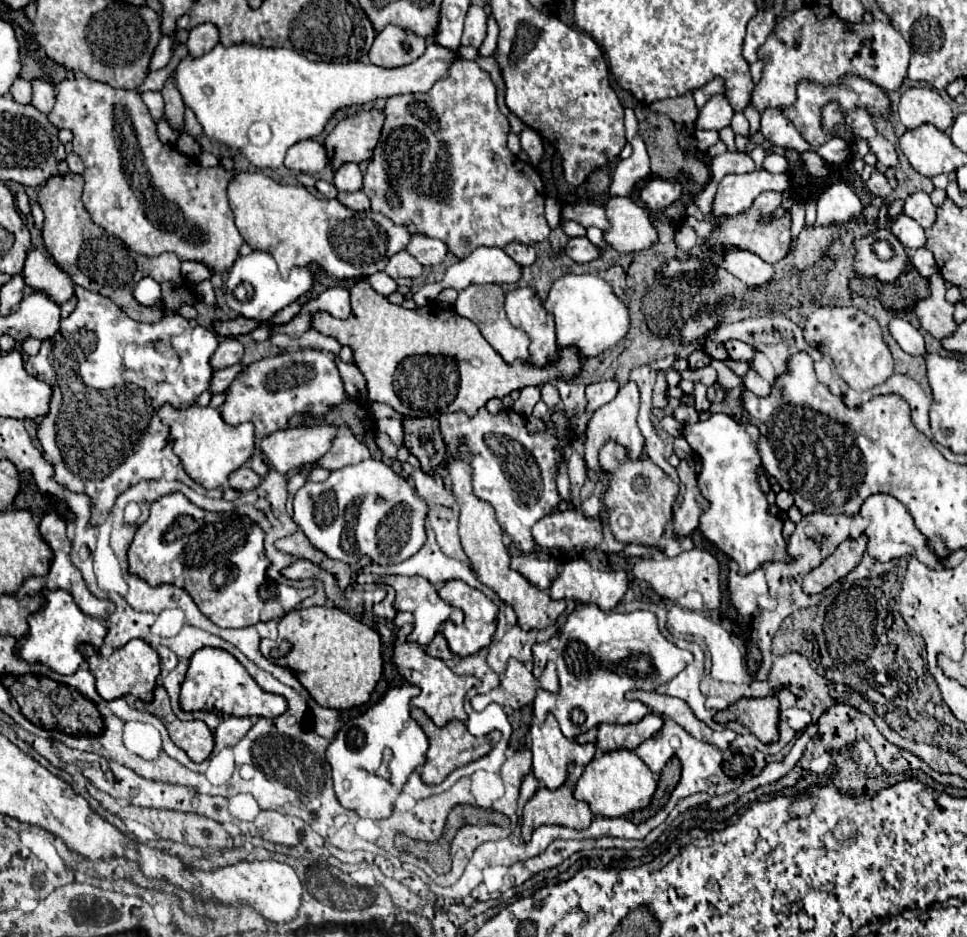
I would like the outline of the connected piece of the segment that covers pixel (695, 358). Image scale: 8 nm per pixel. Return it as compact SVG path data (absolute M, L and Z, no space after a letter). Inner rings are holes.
M702 347L697 348L689 357L689 369L699 369L701 367L708 366L711 362L711 358L707 356Z

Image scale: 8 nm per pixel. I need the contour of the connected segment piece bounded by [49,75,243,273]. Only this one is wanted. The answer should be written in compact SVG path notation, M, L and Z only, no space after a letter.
M85 75L63 79L57 85L57 103L49 117L59 129L71 129L75 135L73 151L85 165L83 203L91 219L107 233L119 237L129 249L141 255L157 257L161 253L175 253L181 261L199 261L207 265L211 273L225 273L239 259L243 239L233 223L233 213L227 201L227 187L233 175L219 165L203 169L175 147L161 143L149 109L137 91L115 89Z

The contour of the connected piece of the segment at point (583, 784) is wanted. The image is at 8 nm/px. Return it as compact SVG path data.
M615 749L601 753L595 757L583 771L581 779L575 785L575 797L579 801L585 801L595 815L603 817L623 817L629 811L637 811L649 805L653 793L655 793L655 779L651 769L633 753L627 749Z

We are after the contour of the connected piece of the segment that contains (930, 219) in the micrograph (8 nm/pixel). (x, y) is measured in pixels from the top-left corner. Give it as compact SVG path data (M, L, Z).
M913 193L907 197L903 213L915 219L923 229L929 229L935 223L935 205L931 203L927 193Z

